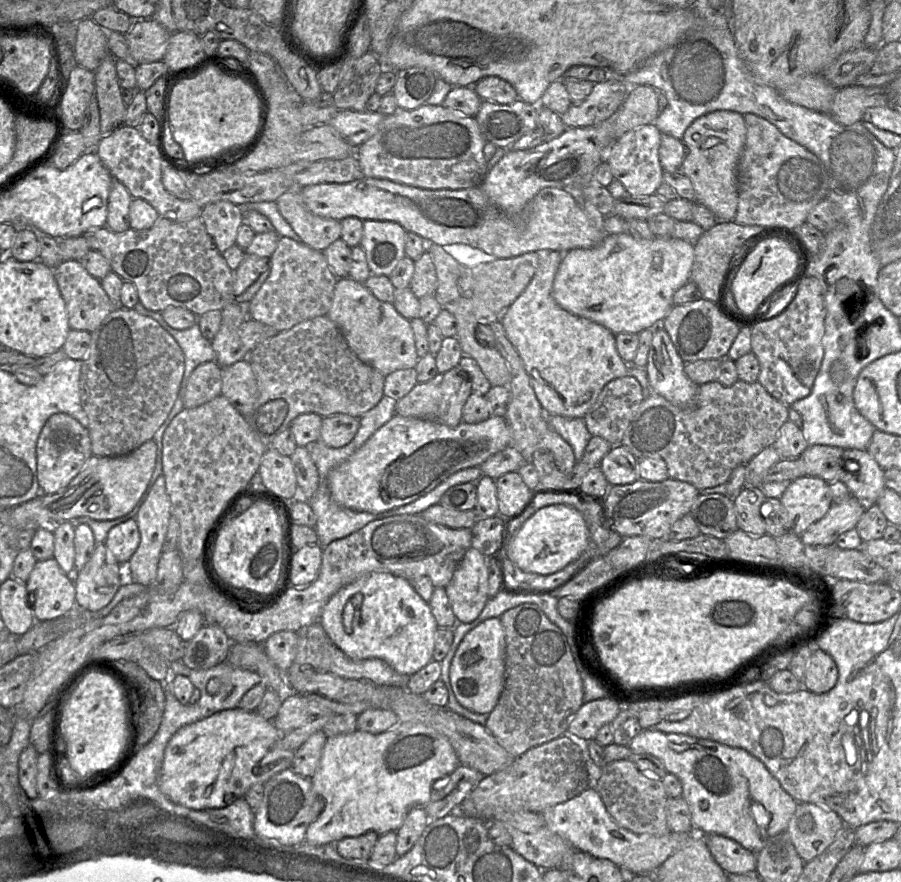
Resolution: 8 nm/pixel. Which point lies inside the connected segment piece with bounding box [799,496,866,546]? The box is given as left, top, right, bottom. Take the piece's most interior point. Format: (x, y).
(844, 516)

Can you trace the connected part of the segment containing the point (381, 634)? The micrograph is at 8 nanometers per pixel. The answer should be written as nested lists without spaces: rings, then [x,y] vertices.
[[[385,572],[362,575],[329,599],[321,612],[319,622],[332,642],[353,661],[378,658],[399,674],[412,676],[433,660],[435,633],[439,627],[429,603],[402,577]]]

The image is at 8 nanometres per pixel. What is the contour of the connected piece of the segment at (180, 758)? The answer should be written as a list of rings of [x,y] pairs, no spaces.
[[[236,707],[187,724],[171,737],[164,751],[158,786],[171,801],[187,808],[218,809],[244,797],[253,785],[266,783],[274,775],[290,769],[294,756],[295,751],[283,748],[273,720]]]

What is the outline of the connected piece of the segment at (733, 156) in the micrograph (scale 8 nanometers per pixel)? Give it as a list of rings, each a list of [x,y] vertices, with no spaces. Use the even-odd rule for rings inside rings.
[[[718,110],[707,113],[686,129],[682,142],[685,145],[685,158],[682,172],[691,180],[697,202],[706,206],[715,216],[717,223],[733,221],[738,206],[738,164],[746,141],[746,124],[743,114],[735,111]]]

